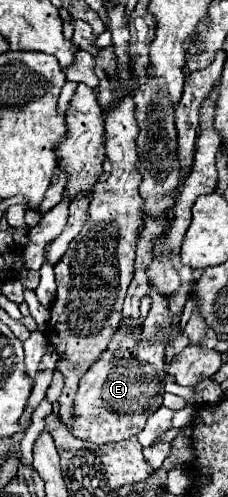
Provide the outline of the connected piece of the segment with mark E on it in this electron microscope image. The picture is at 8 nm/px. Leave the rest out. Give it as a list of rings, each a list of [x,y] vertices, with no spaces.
[[[120,327],[100,361],[96,361],[80,381],[74,397],[76,421],[68,429],[76,439],[96,445],[130,439],[144,429],[146,419],[162,405],[164,385],[164,343],[146,341],[142,337],[136,341],[130,327]]]

